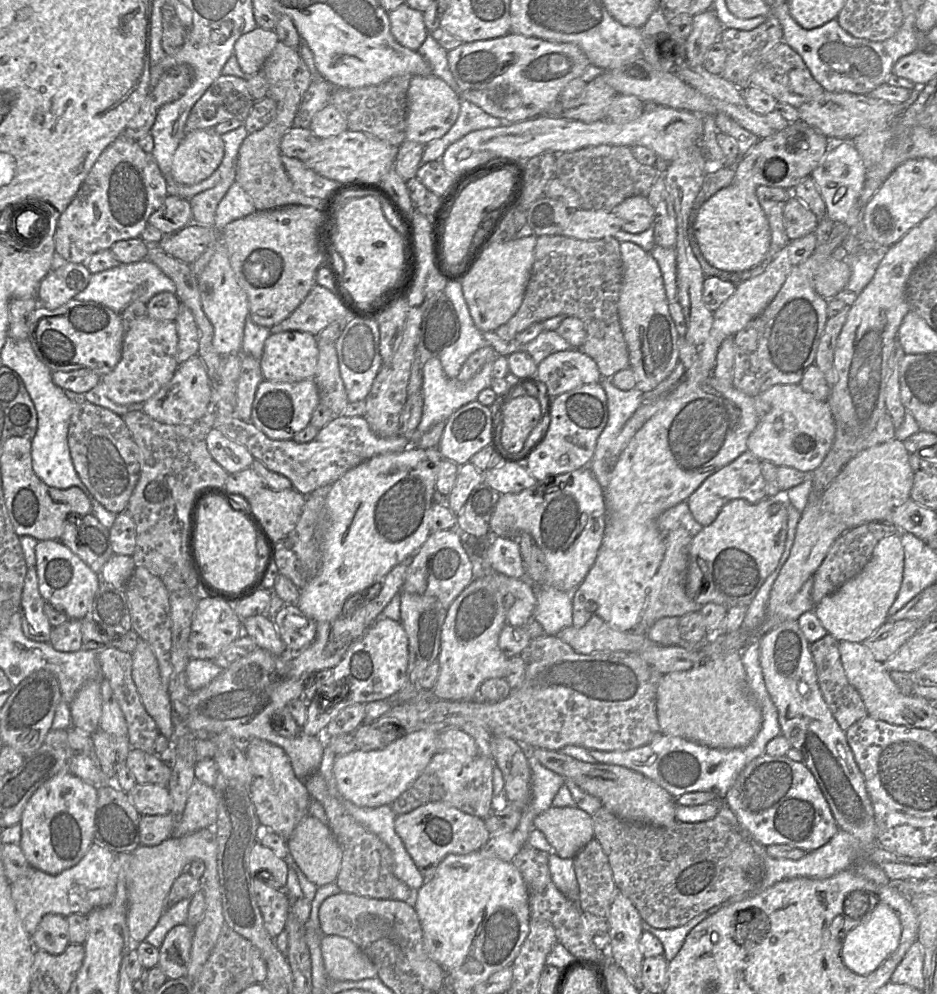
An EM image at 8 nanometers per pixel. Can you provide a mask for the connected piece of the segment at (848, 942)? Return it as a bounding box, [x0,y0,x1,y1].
[843,903,901,975]

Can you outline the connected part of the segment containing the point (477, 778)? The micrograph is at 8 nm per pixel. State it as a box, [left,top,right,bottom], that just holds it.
[392,751,493,818]

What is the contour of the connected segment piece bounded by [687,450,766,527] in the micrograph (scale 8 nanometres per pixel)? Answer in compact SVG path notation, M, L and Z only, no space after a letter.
M745 451L738 458L727 464L704 482L687 500L689 519L697 526L707 526L715 521L721 508L731 500L745 499L750 503L758 503L766 497L766 481L761 471L761 460L750 451Z

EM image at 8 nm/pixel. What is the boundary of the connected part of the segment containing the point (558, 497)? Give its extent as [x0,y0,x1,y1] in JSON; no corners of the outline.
[490,467,606,593]

